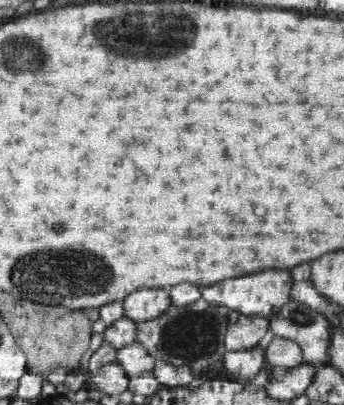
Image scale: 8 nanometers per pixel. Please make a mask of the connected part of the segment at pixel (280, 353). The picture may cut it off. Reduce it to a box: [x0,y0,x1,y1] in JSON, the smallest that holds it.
[263,335,304,370]

